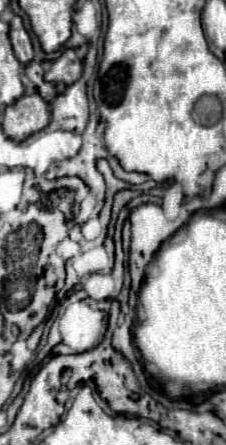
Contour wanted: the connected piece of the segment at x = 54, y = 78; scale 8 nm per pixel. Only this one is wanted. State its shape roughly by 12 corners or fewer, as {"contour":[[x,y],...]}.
{"contour":[[65,49],[45,73],[45,81],[73,85],[83,63]]}

